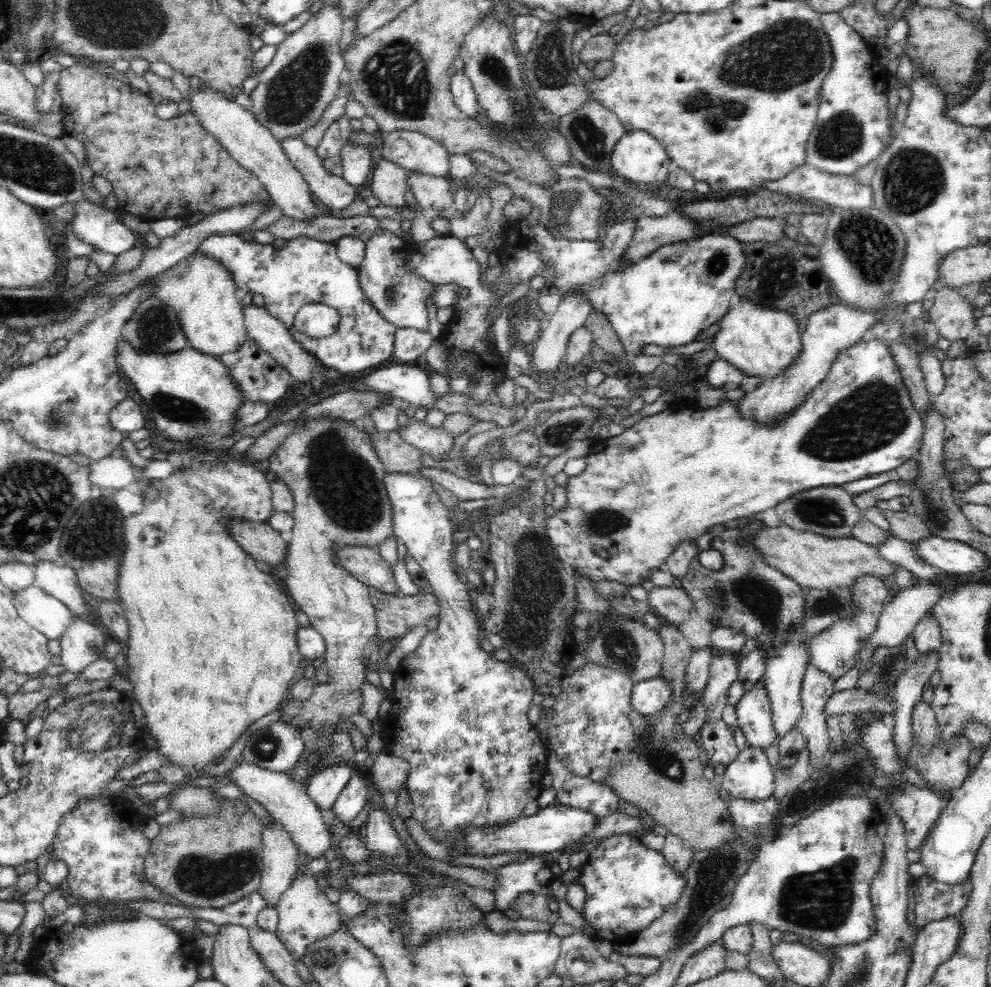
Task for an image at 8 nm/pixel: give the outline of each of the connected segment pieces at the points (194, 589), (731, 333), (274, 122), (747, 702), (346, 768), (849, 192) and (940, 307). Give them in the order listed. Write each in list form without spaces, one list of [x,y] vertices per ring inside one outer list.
[[[212,462],[212,464],[202,464],[202,468],[200,468],[198,472],[194,472],[192,468],[186,468],[186,470],[178,472],[178,474],[174,474],[174,476],[166,478],[166,480],[156,480],[156,482],[152,482],[150,492],[144,496],[144,507],[142,511],[138,514],[134,513],[134,516],[130,516],[124,520],[124,538],[126,538],[126,550],[124,550],[124,554],[121,556],[120,574],[117,577],[117,594],[120,595],[120,601],[122,606],[125,608],[125,617],[127,623],[129,624],[129,641],[125,646],[126,669],[124,676],[131,683],[134,698],[139,699],[140,708],[144,713],[146,719],[146,727],[144,730],[146,741],[149,741],[150,749],[155,750],[161,756],[162,764],[170,763],[180,767],[184,771],[184,776],[190,776],[191,778],[195,778],[197,776],[202,777],[202,774],[206,768],[209,768],[211,765],[213,765],[213,768],[216,768],[216,766],[220,763],[217,761],[217,759],[220,757],[224,758],[224,755],[241,738],[241,736],[248,733],[248,728],[250,728],[250,726],[252,726],[256,720],[260,720],[260,718],[270,714],[276,708],[278,708],[278,706],[280,706],[280,703],[282,700],[284,700],[284,696],[287,694],[286,692],[290,690],[295,676],[297,676],[297,671],[301,666],[301,661],[304,660],[301,657],[300,651],[298,650],[298,645],[296,644],[296,628],[298,628],[299,624],[295,619],[296,608],[294,607],[294,604],[290,604],[290,602],[288,602],[286,592],[282,592],[282,590],[276,586],[276,582],[274,582],[274,580],[268,576],[267,572],[260,572],[260,570],[254,566],[254,560],[252,560],[247,552],[235,542],[234,537],[230,534],[230,522],[233,520],[257,521],[260,523],[267,522],[270,515],[274,511],[271,496],[271,486],[266,479],[266,474],[262,474],[262,472],[260,472],[260,470],[258,470],[258,468],[252,464],[238,464],[238,462],[228,462],[228,464],[222,464],[222,462]]]
[[[742,300],[740,306],[729,308],[720,319],[720,332],[711,348],[720,359],[739,368],[744,376],[773,379],[800,354],[801,332],[798,323],[782,310],[762,307]]]
[[[334,3],[332,5],[324,5],[319,12],[309,18],[304,26],[292,33],[286,34],[285,38],[282,40],[282,43],[275,46],[276,55],[274,56],[271,64],[268,65],[266,69],[258,75],[258,85],[256,88],[254,88],[254,90],[252,90],[252,93],[250,94],[250,101],[252,106],[250,106],[249,111],[252,112],[252,115],[255,116],[256,121],[261,126],[264,126],[268,131],[271,132],[272,135],[276,137],[276,140],[282,142],[285,138],[300,137],[300,135],[305,131],[316,126],[322,120],[322,116],[324,115],[327,108],[336,98],[341,96],[340,88],[343,86],[343,80],[346,76],[345,59],[343,58],[343,54],[341,54],[339,46],[340,35],[342,33],[342,24],[343,17],[342,14],[340,14],[339,7]]]
[[[763,680],[741,696],[735,704],[735,712],[738,728],[746,739],[746,746],[759,747],[765,751],[778,740]]]
[[[338,763],[314,773],[309,778],[307,793],[321,812],[332,810],[338,795],[348,784],[355,770],[351,763]]]
[[[804,164],[789,172],[784,178],[776,181],[765,181],[762,184],[765,190],[773,191],[784,196],[796,194],[806,198],[806,200],[820,200],[830,204],[838,210],[852,210],[852,209],[867,209],[874,206],[874,194],[872,186],[864,186],[858,183],[852,175],[836,175],[828,174],[809,167]]]
[[[946,285],[931,295],[935,302],[928,310],[930,322],[937,329],[939,337],[950,341],[966,340],[974,334],[974,314],[970,301]]]

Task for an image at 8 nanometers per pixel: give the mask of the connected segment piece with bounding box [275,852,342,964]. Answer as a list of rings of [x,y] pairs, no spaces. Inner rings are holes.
[[[303,852],[299,853],[301,855],[301,870],[297,872],[297,878],[282,893],[275,907],[278,915],[275,933],[291,954],[290,957],[292,957],[294,964],[297,962],[303,963],[306,949],[309,949],[311,944],[329,937],[342,927],[342,914],[339,906],[333,904],[326,897],[324,891],[318,888],[317,880],[312,877],[311,871],[306,868],[306,864],[311,861],[311,858]]]

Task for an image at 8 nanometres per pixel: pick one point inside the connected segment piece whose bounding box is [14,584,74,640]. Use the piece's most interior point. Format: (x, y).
(45, 614)

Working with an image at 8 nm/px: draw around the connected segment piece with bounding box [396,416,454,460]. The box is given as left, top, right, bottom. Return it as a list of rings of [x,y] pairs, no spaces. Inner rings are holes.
[[[413,417],[407,418],[404,424],[396,426],[396,433],[418,450],[424,450],[436,460],[442,458],[453,448],[454,440],[450,432],[442,427],[432,427],[426,421],[417,420]]]

